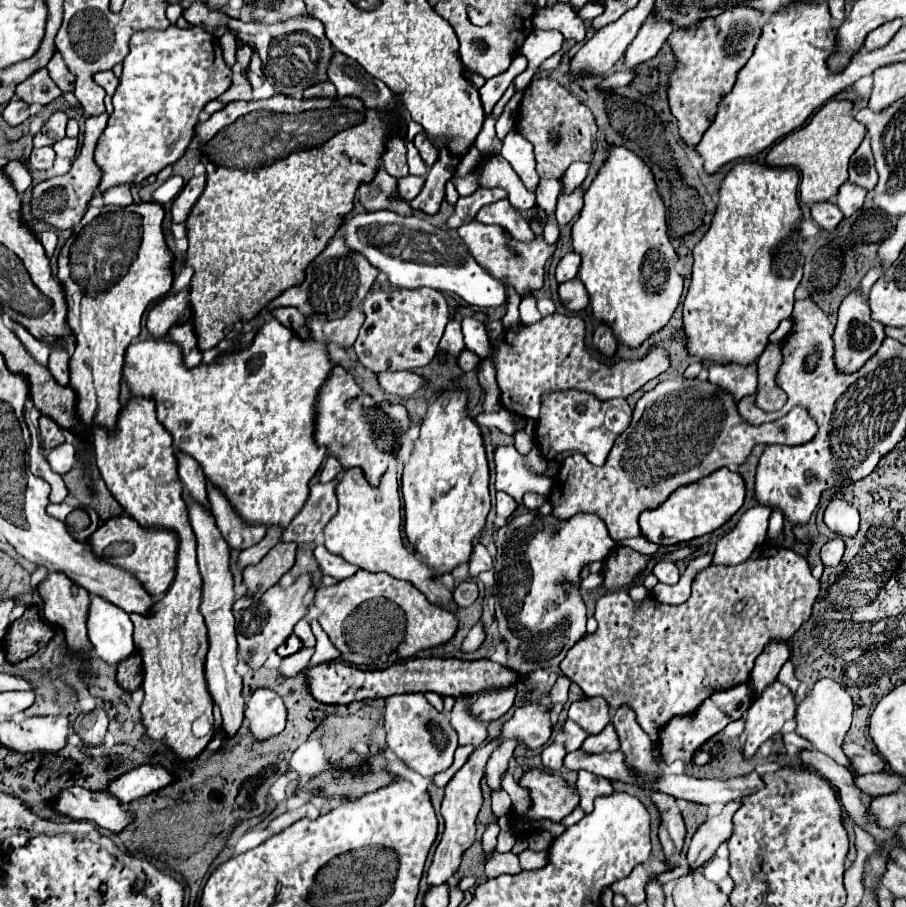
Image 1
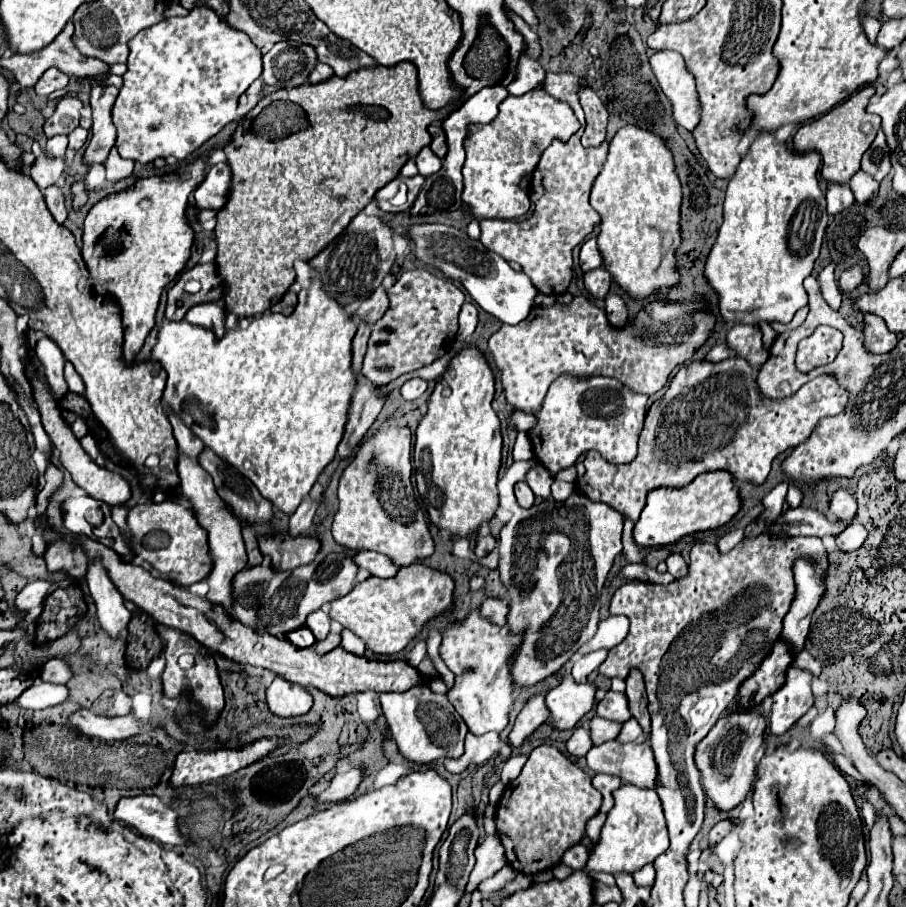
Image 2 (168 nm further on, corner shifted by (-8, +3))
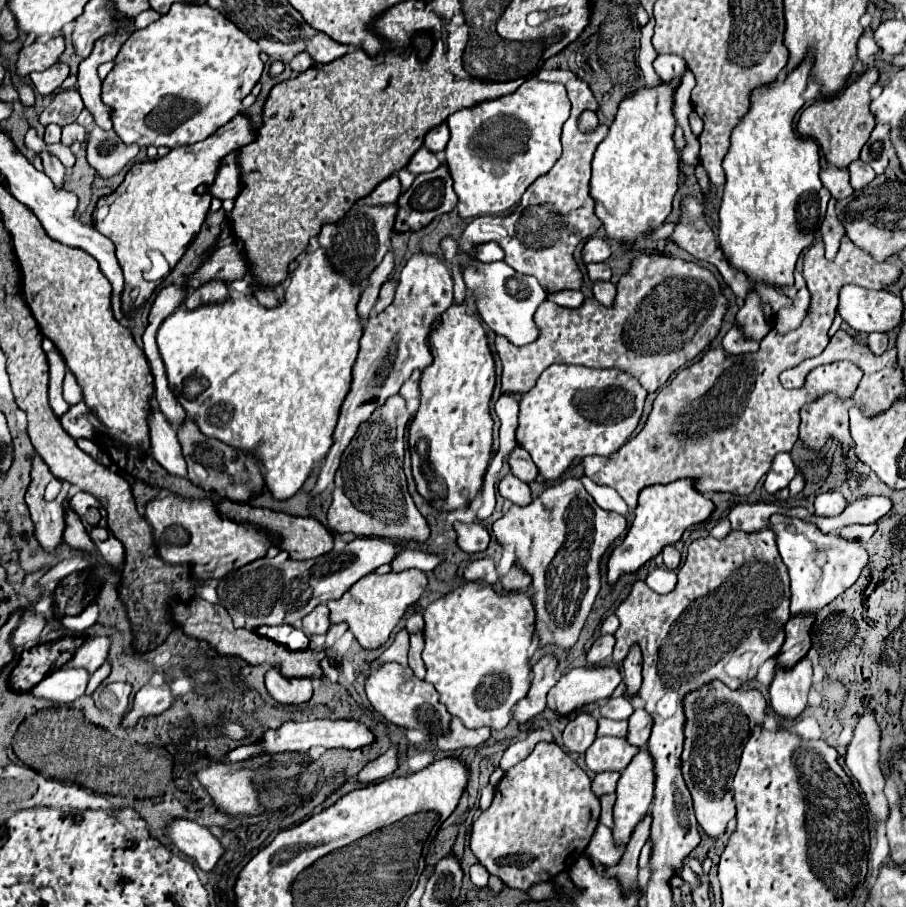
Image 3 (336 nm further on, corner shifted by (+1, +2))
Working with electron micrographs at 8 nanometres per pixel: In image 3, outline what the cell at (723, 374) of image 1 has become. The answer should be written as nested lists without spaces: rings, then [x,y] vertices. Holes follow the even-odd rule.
[[[750,292],[744,306],[736,314],[736,326],[740,326],[742,336],[748,340],[762,340],[770,332],[770,324],[764,320],[760,298],[756,292]]]

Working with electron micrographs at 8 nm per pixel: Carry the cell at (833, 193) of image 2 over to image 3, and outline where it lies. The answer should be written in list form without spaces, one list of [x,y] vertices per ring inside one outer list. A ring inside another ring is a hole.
[[[830,166],[830,168],[826,168],[826,170],[820,172],[820,180],[822,180],[824,188],[836,200],[844,200],[844,198],[848,198],[854,192],[852,186],[850,186],[850,182],[848,182],[848,170],[840,170],[840,168]]]

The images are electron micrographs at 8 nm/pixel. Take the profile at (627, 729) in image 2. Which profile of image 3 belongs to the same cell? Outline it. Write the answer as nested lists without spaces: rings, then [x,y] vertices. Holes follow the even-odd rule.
[[[634,710],[634,714],[628,718],[628,736],[626,740],[634,746],[646,746],[648,736],[652,730],[652,718],[646,714],[646,710]]]

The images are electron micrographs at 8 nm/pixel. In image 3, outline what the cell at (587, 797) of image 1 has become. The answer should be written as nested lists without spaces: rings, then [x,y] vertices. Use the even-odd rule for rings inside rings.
[[[600,772],[596,774],[596,778],[592,780],[592,792],[602,798],[606,794],[612,794],[616,790],[616,782],[618,782],[620,774],[616,772]]]

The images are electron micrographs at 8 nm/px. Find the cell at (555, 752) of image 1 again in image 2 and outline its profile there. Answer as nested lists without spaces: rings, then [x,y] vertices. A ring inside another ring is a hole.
[[[587,725],[575,727],[575,729],[573,729],[573,735],[571,735],[569,741],[567,741],[567,751],[569,751],[569,755],[573,755],[573,757],[585,757],[591,747],[593,747],[593,741],[591,741],[589,727],[587,727]]]

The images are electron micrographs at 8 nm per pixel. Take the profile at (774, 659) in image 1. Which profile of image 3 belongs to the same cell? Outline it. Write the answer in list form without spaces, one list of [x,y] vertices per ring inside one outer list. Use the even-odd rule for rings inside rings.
[[[772,516],[770,522],[776,532],[778,552],[790,574],[790,616],[818,612],[822,606],[848,590],[868,564],[868,552],[860,542],[848,542],[836,534],[822,534],[816,526],[796,518]]]

